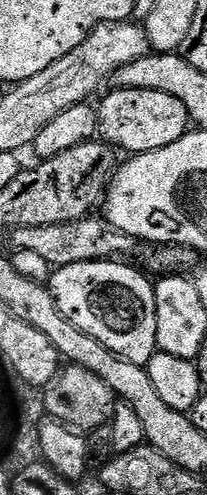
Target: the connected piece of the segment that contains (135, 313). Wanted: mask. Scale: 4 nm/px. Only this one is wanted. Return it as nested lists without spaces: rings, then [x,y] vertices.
[[[98,261],[59,267],[50,275],[47,286],[51,297],[55,297],[55,305],[59,305],[59,313],[71,325],[83,329],[83,333],[91,333],[95,341],[107,345],[119,357],[146,368],[158,352],[155,293],[150,276],[125,263],[128,262]]]

